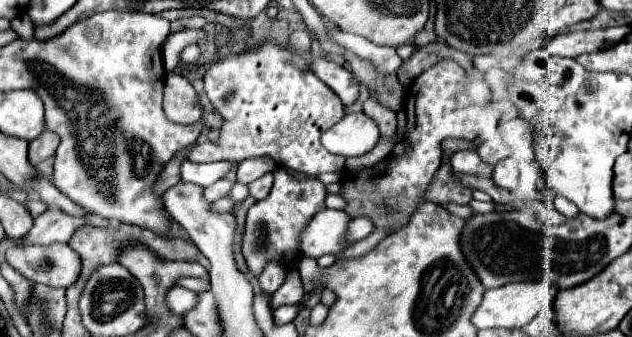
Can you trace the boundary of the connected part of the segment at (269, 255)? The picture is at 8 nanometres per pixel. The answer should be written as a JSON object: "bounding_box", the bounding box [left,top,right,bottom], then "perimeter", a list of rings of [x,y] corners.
{"bounding_box":[242,167,328,277],"perimeter":[[[282,167],[274,171],[274,187],[270,195],[264,201],[256,201],[246,215],[246,225],[242,235],[242,255],[250,273],[258,277],[270,261],[278,261],[280,265],[290,269],[296,261],[302,259],[298,249],[298,235],[302,233],[302,229],[306,229],[314,213],[326,207],[324,205],[326,195],[328,195],[326,185],[316,177],[310,177],[306,181],[296,181]]]}

